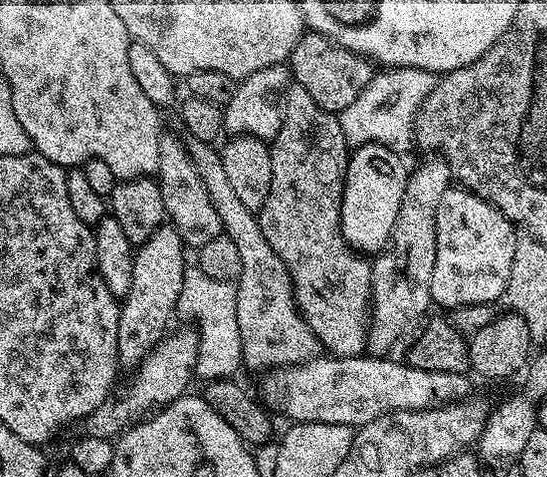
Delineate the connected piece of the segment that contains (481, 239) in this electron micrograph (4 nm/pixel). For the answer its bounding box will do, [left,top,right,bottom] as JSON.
[431,188,518,308]

